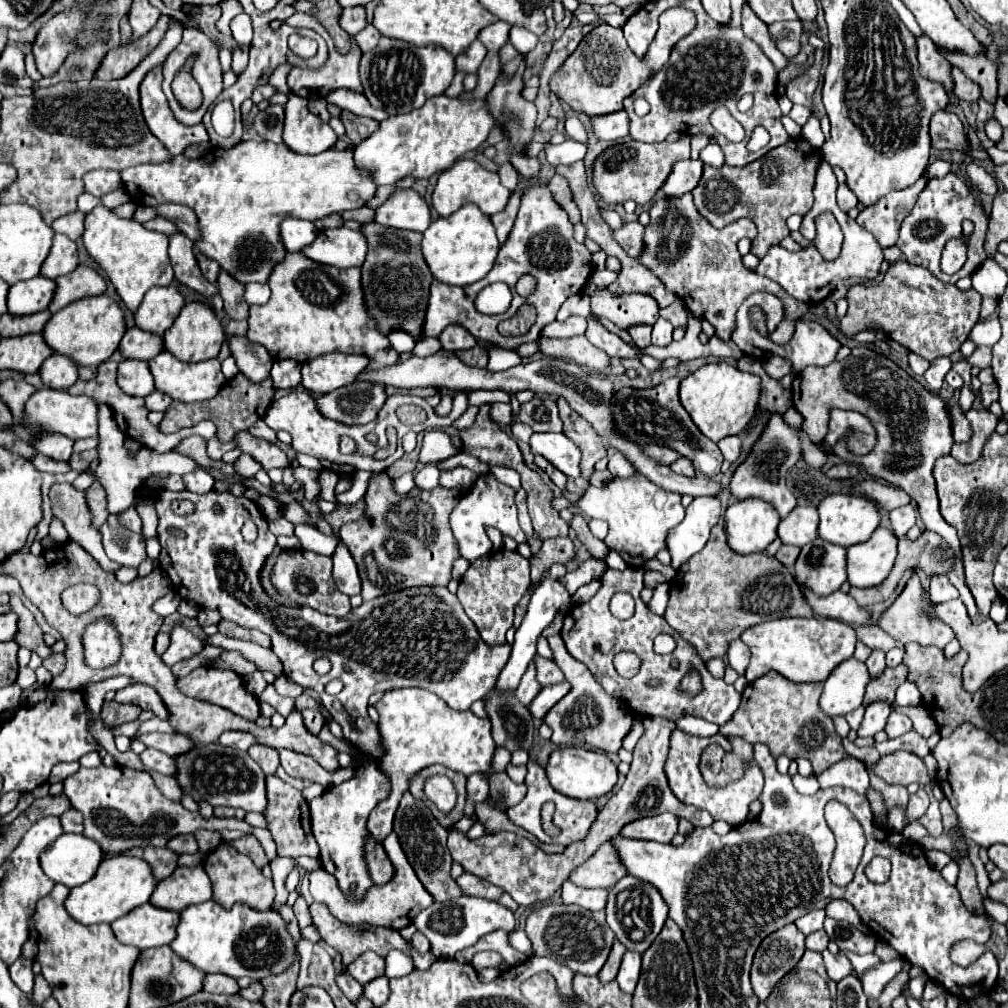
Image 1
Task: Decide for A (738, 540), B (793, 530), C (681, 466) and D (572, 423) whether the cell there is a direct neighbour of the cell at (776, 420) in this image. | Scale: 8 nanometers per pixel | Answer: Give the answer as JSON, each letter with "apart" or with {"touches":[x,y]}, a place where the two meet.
{"A":{"touches":[764,500]},"B":{"touches":[788,513]},"C":"apart","D":"apart"}

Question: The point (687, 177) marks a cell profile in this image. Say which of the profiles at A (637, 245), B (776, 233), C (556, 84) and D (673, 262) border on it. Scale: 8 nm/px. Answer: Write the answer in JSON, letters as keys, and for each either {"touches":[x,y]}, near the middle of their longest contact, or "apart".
{"A":"apart","B":{"touches":[700,178]},"C":"apart","D":{"touches":[679,196]}}

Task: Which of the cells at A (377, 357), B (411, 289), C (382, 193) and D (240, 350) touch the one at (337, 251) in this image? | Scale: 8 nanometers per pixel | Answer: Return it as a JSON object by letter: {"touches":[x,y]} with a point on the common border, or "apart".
{"A":{"touches":[340,267]},"B":{"touches":[367,247]},"C":"apart","D":"apart"}

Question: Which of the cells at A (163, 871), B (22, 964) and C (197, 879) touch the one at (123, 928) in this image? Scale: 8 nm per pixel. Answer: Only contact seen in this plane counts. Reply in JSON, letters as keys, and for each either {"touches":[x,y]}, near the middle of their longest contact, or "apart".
{"A":"apart","B":"apart","C":{"touches":[163,908]}}

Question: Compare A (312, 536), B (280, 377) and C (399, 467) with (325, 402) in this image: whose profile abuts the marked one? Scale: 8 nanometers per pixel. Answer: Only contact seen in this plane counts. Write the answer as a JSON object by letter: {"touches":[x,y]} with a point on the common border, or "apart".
{"A":"apart","B":"apart","C":"apart"}

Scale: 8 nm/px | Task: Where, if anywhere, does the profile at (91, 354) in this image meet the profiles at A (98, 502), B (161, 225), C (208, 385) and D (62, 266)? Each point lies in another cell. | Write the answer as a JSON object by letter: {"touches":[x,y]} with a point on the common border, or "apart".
{"A":"apart","B":"apart","C":"apart","D":"apart"}

